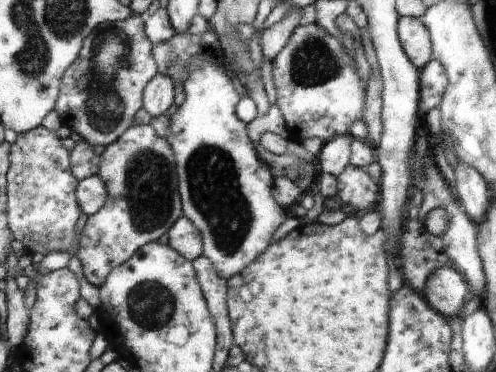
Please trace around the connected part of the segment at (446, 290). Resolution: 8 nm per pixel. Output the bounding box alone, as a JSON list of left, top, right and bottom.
[421,264,467,317]

